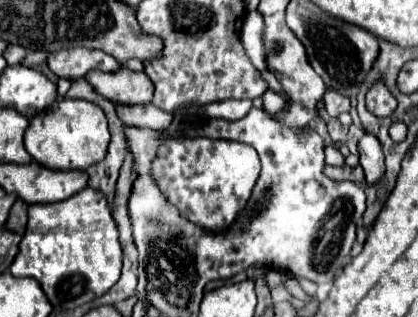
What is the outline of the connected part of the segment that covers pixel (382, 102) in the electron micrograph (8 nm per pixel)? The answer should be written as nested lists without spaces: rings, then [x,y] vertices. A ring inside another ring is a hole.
[[[376,83],[368,91],[366,103],[370,107],[370,113],[374,113],[378,117],[386,117],[386,115],[390,115],[396,109],[396,99],[390,95],[390,91],[382,83]]]

